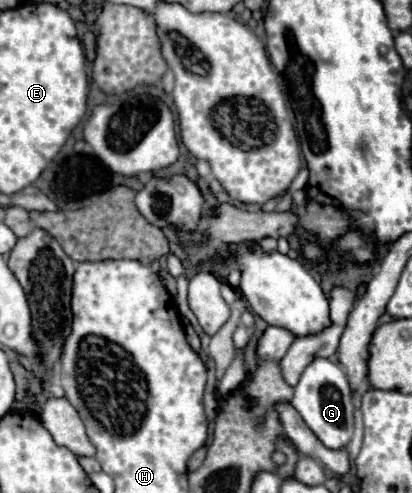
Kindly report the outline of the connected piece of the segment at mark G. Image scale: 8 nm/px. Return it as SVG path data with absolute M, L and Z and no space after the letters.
M316 358L300 376L298 384L294 386L292 406L300 412L308 428L316 434L316 438L330 450L342 450L350 444L354 436L354 406L352 406L352 390L348 376L344 370L326 360Z

